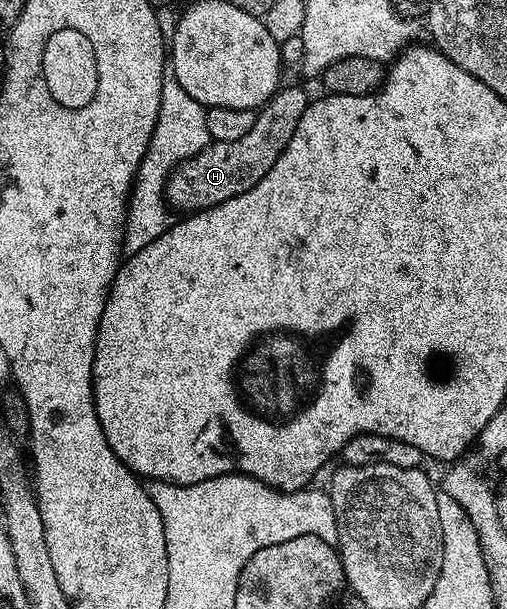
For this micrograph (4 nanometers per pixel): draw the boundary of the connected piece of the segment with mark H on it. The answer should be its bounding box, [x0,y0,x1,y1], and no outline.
[166,85,308,212]

